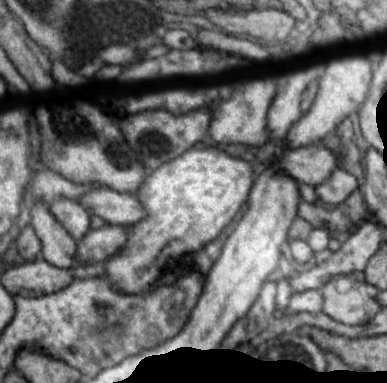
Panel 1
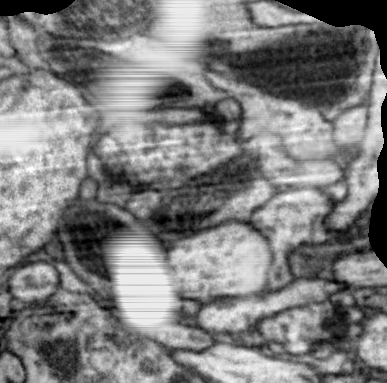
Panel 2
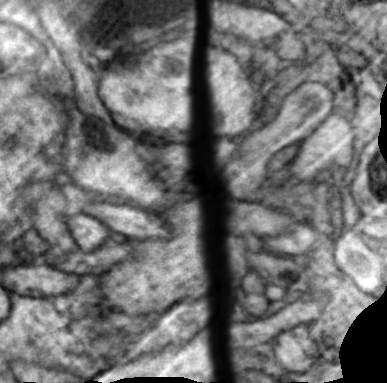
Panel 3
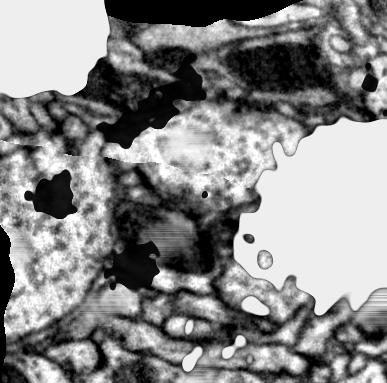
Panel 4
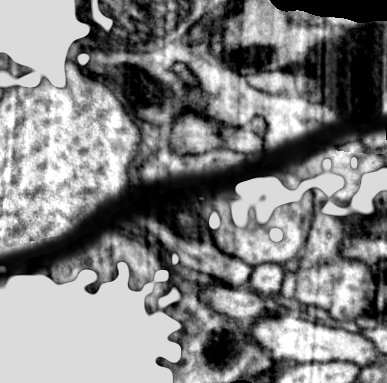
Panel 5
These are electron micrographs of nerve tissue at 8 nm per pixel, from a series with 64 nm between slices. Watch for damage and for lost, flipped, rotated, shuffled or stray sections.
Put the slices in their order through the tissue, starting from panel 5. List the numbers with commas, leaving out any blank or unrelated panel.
5, 2, 4, 1, 3

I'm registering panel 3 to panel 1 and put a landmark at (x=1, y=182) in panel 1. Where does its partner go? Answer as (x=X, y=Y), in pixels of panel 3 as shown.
(x=16, y=191)

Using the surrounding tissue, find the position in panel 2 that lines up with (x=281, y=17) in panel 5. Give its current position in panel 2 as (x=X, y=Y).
(x=253, y=12)

